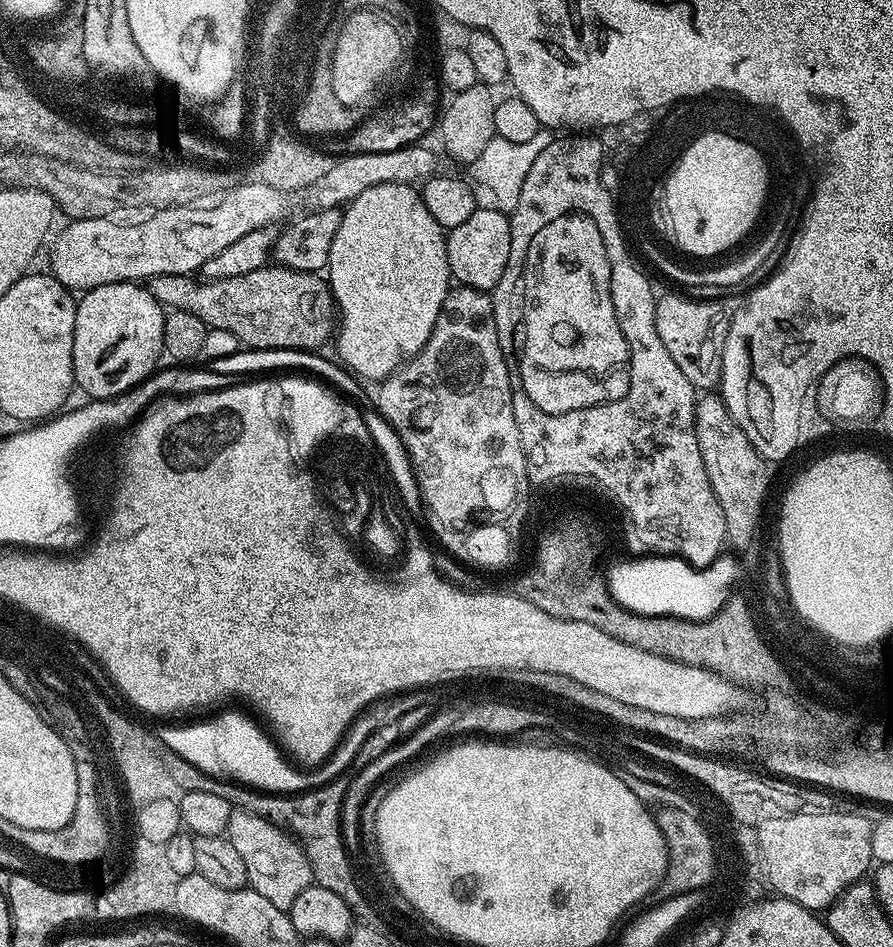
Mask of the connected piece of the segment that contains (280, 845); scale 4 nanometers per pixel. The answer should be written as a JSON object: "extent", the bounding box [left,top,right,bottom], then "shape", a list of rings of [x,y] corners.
{"extent":[226,810,314,909],"shape":[[[234,810],[230,814],[226,837],[234,844],[246,864],[248,884],[262,898],[274,902],[274,906],[287,909],[314,882],[312,867],[306,858],[304,849],[285,829],[270,823],[253,812]]]}

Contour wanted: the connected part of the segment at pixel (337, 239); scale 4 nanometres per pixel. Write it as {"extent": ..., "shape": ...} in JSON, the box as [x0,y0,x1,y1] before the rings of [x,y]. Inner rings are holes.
{"extent":[326,184,450,382],"shape":[[[411,184],[370,186],[370,190],[362,190],[362,194],[358,194],[358,198],[351,200],[343,209],[343,213],[342,226],[338,226],[338,234],[334,234],[334,243],[330,246],[330,258],[326,269],[328,287],[332,290],[334,308],[338,313],[338,331],[334,336],[334,345],[336,344],[336,352],[341,357],[336,356],[357,377],[363,378],[365,381],[379,382],[387,380],[392,373],[399,372],[408,361],[415,358],[422,350],[422,346],[426,346],[426,342],[434,330],[434,322],[438,318],[444,300],[450,291],[450,273],[448,271],[448,259],[446,258],[446,229],[438,222],[434,222],[430,210],[426,210],[423,195]]]}

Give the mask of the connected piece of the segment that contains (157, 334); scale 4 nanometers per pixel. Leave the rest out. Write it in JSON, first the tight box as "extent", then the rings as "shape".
{"extent":[72,282,166,400],"shape":[[[140,282],[107,284],[89,288],[79,297],[74,318],[74,350],[72,351],[72,379],[82,386],[93,400],[109,400],[142,383],[157,371],[164,352],[164,318],[166,309]]]}

